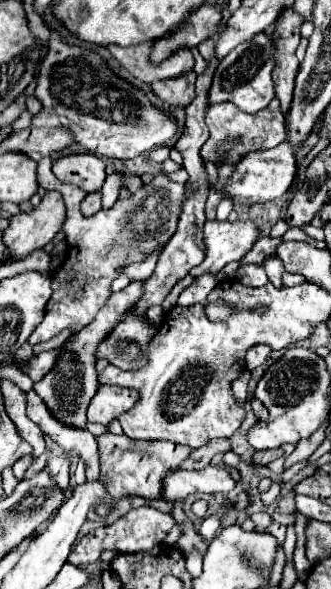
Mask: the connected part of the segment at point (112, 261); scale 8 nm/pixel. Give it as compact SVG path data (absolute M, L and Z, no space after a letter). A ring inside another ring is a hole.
M50 157L38 161L38 185L42 185L48 191L50 189L60 191L64 197L66 221L64 221L62 231L66 233L66 241L68 241L68 259L51 277L52 295L46 306L44 321L34 329L34 333L28 339L32 346L58 335L60 331L68 327L72 327L72 331L78 331L84 325L88 325L96 317L96 313L102 309L102 305L106 303L110 295L110 283L116 279L116 269L126 263L138 261L138 257L142 257L144 253L166 244L172 237L172 233L176 231L182 213L182 185L172 183L164 175L160 175L150 185L144 185L136 195L116 201L116 205L110 211L106 213L102 211L92 217L82 217L80 213L80 201L86 197L86 193L82 193L80 189L74 189L72 185L58 181L56 175L52 173ZM152 193L158 193L162 197L162 205L166 205L166 219L162 221L160 227L156 227L154 233L144 231L142 235L130 229L130 217L132 213L142 209L144 201Z

